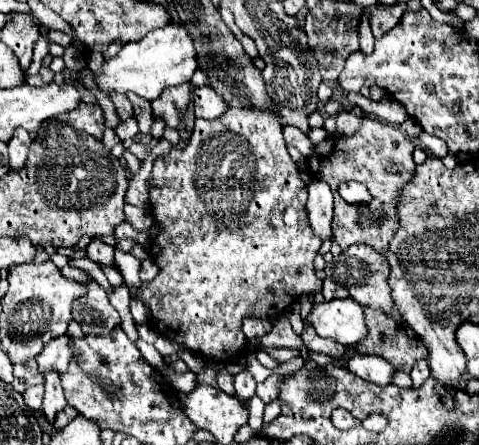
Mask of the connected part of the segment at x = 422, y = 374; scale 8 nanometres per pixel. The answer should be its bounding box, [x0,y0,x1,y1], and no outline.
[410,359,430,387]

